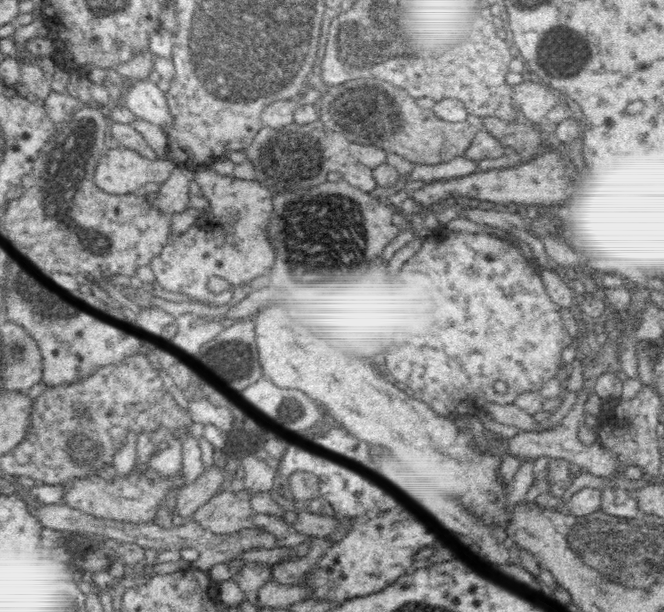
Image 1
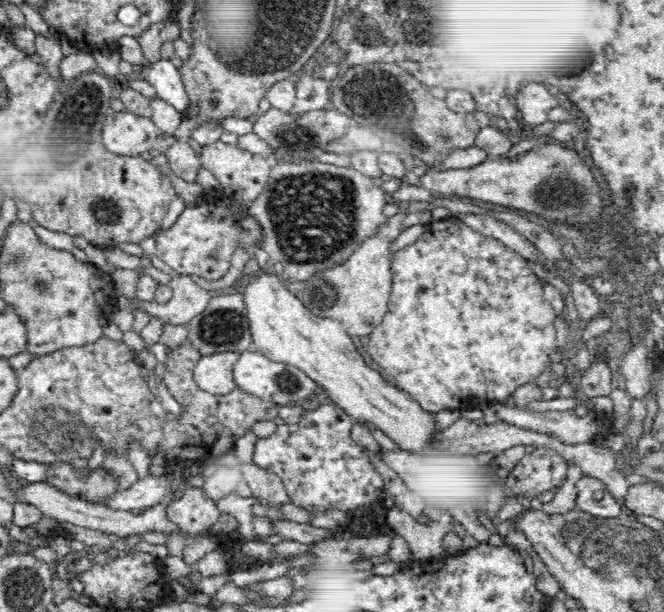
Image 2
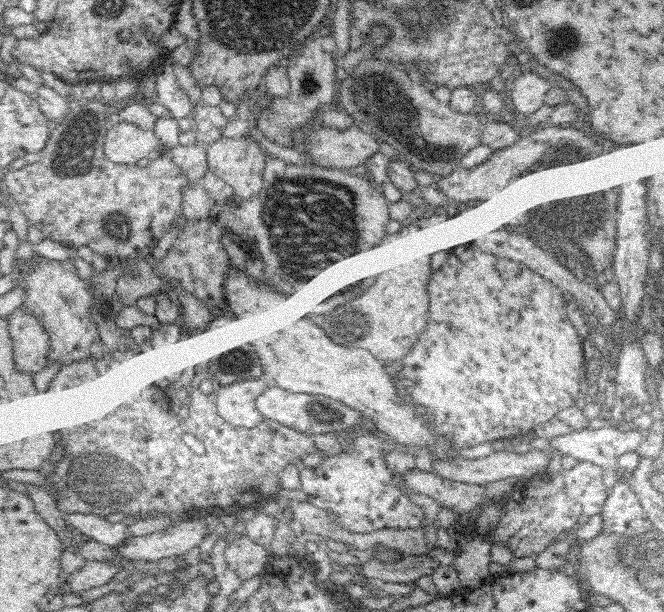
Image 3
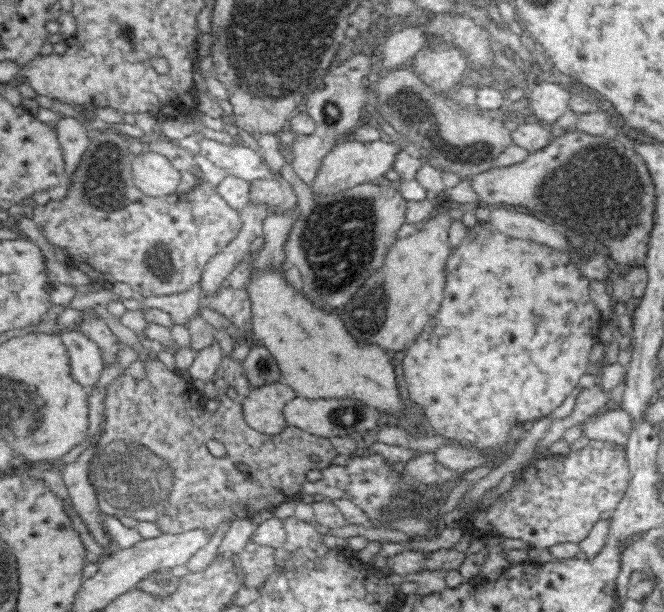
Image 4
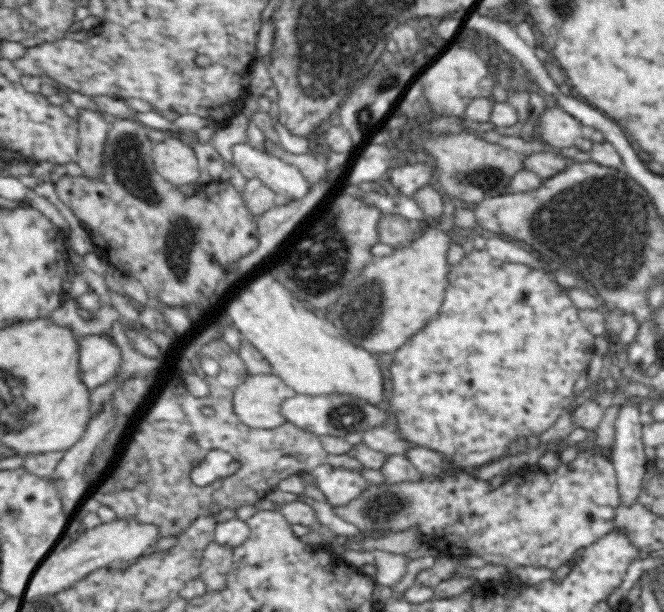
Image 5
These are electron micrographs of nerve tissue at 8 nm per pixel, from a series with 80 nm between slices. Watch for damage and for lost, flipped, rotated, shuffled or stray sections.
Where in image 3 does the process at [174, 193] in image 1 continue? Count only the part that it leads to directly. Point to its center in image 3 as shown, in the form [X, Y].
[194, 160]

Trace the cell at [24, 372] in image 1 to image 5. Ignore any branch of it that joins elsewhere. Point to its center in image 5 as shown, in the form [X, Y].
[100, 359]

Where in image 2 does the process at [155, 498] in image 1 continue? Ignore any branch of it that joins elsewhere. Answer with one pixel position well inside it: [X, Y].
[78, 484]

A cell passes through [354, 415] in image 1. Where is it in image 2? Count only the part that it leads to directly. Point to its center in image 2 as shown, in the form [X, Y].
[282, 329]

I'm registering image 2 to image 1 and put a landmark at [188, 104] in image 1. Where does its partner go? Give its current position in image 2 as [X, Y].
[194, 75]

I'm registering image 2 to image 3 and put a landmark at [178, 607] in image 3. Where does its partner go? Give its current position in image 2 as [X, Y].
[124, 568]

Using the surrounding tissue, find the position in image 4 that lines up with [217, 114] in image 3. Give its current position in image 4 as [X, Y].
[246, 156]

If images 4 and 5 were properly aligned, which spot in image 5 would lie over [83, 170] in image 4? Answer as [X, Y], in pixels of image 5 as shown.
[102, 149]

